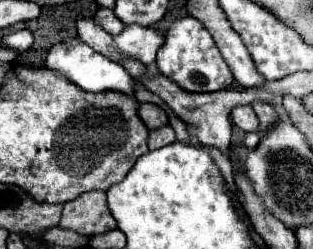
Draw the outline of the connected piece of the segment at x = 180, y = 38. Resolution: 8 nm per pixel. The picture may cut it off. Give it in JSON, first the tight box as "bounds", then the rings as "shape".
{"bounds":[156,16,234,92],"shape":[[[192,16],[174,20],[172,26],[166,30],[164,44],[160,46],[156,56],[156,68],[160,74],[188,92],[218,92],[234,84],[232,72],[224,62],[220,50],[216,48],[212,34],[208,34],[206,26]]]}

